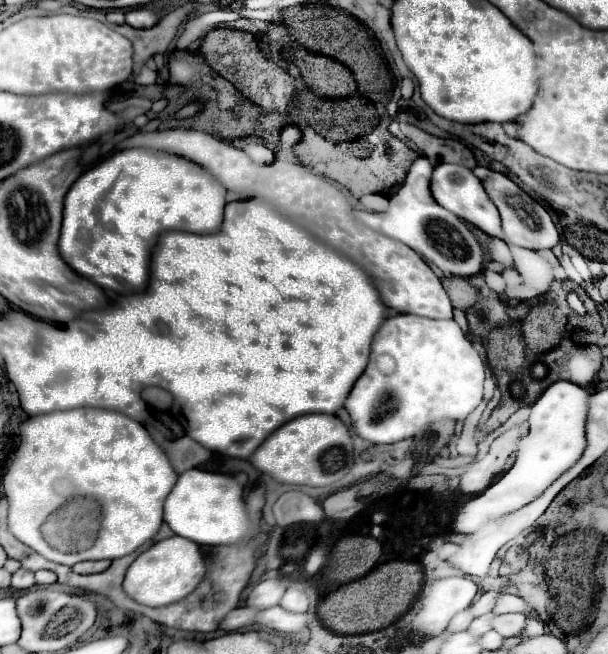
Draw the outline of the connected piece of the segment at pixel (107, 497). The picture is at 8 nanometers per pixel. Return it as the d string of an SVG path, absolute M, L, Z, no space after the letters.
M74 408L32 416L20 424L20 446L4 476L4 492L10 508L26 508L30 500L42 500L42 496L54 496L54 500L66 500L66 496L90 496L98 500L104 516L100 524L102 540L94 544L94 556L114 560L134 552L158 532L162 524L162 504L176 478L166 454L142 424L114 410Z

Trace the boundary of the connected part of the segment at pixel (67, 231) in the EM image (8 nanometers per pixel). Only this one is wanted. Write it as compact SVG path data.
M132 148L132 150L122 150L118 154L114 154L112 158L104 160L102 164L98 164L96 168L88 170L86 174L82 174L70 188L70 192L66 194L66 202L64 202L64 222L62 222L62 236L60 236L60 256L66 260L66 264L70 268L74 268L78 274L94 280L98 286L102 288L110 288L118 294L134 294L138 292L146 280L148 280L148 264L144 262L146 256L144 252L140 252L140 242L136 242L138 238L142 240L152 240L152 236L158 236L162 232L168 230L182 230L182 232L194 232L194 234L210 234L216 232L222 226L222 214L224 214L224 206L226 206L226 188L222 188L222 184L218 184L218 180L214 180L202 166L180 158L180 156L170 156L166 152L154 152L148 148Z

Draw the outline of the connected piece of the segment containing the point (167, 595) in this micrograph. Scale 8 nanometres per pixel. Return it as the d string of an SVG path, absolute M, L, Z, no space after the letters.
M172 536L166 540L160 540L152 544L146 552L142 552L128 568L126 578L124 578L124 592L144 604L144 606L166 606L172 602L178 602L186 598L202 580L204 576L204 556L198 548L198 544L182 538L182 536Z

